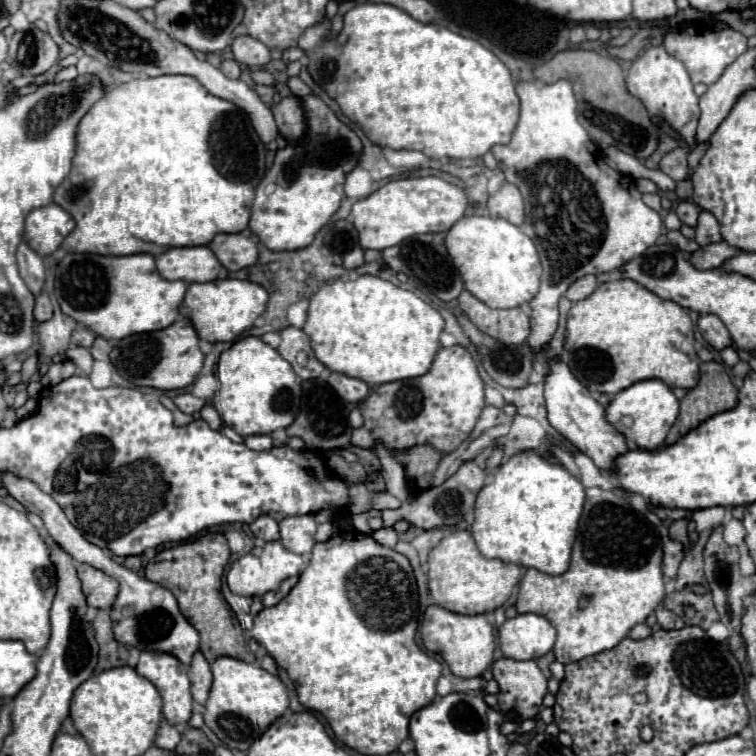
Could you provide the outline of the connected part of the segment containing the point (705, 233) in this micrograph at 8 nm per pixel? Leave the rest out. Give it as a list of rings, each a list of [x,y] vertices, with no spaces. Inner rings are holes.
[[[702,210],[700,216],[698,216],[698,226],[696,226],[696,238],[694,238],[700,246],[706,246],[706,244],[714,244],[714,242],[722,242],[722,236],[720,236],[720,224],[716,222],[716,218]]]

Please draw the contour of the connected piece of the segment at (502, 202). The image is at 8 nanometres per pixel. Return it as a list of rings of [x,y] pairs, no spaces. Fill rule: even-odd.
[[[504,184],[488,198],[488,214],[520,226],[524,222],[524,202],[520,190],[514,184]]]

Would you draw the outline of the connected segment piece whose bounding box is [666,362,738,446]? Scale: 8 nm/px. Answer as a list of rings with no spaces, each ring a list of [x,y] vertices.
[[[702,362],[700,364],[700,382],[698,382],[696,388],[688,390],[688,394],[680,402],[680,414],[678,414],[674,426],[670,428],[668,436],[666,436],[666,446],[674,444],[678,438],[682,438],[684,434],[688,434],[692,428],[696,428],[704,420],[708,420],[710,416],[714,416],[718,412],[732,410],[736,404],[738,404],[738,390],[730,382],[730,376],[726,374],[724,366],[718,364],[718,362]]]

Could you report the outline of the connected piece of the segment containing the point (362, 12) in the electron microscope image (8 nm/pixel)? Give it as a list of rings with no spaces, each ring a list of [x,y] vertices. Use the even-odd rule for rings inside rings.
[[[358,4],[344,16],[344,28],[336,40],[324,40],[330,22],[322,20],[308,28],[298,46],[310,56],[310,74],[356,122],[370,142],[392,150],[420,150],[430,158],[480,158],[492,146],[510,142],[518,122],[520,102],[510,70],[480,42],[454,34],[444,26],[422,24],[390,4]]]

